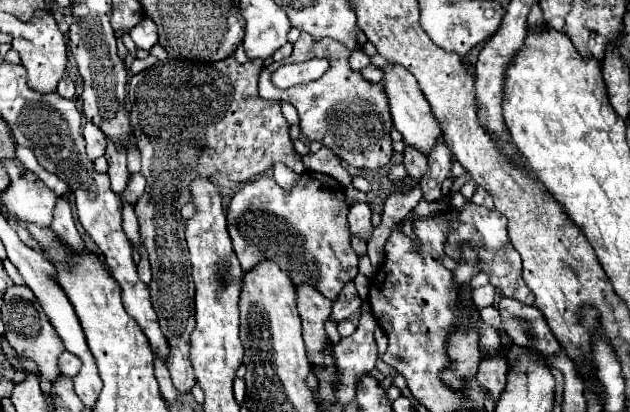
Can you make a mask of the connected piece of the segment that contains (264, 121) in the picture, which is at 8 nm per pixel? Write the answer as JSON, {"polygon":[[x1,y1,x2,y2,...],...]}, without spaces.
{"polygon":[[233,56,219,62,167,58,149,70,135,74,129,82,129,100,133,104,131,128,135,130,135,140,143,156,141,174,147,178,147,188,135,204,135,214,139,218,141,240,149,252,153,272,153,280,149,284,151,304,159,316,159,326,169,344,167,368,179,392,187,392,195,384,195,374,189,360,189,336,195,328,195,284,191,278,189,248,183,234,185,220,177,216,177,210,181,210,179,206,189,202,189,182,197,174,209,174,217,186,235,188,269,170,273,162,285,162,297,174,305,172,301,156,295,152,289,138,287,120,281,114,279,102,263,100,257,94,257,78,261,68,263,60,247,60,245,64,239,64]]}

